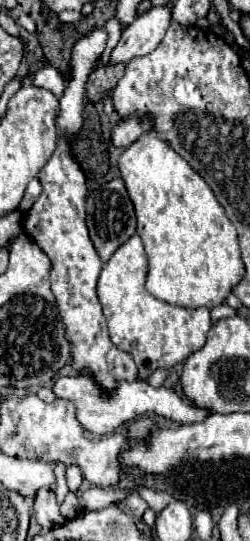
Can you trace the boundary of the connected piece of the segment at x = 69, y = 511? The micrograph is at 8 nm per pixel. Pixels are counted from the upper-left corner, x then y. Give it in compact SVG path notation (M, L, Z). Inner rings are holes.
M69 492L67 494L67 498L63 500L63 504L61 504L61 516L65 516L65 520L71 520L73 516L77 516L79 514L79 502L77 502L77 496L73 494L73 492Z

